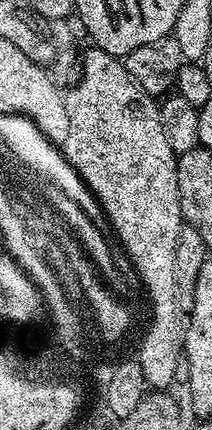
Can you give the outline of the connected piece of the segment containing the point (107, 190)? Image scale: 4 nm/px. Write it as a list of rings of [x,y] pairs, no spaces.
[[[88,46],[82,55],[81,76],[64,92],[66,115],[70,117],[70,131],[62,145],[63,156],[81,176],[82,182],[93,192],[107,223],[116,231],[119,247],[132,260],[140,277],[143,291],[152,299],[152,325],[140,344],[138,359],[145,385],[152,390],[168,390],[176,371],[182,368],[182,324],[176,321],[176,287],[174,286],[174,242],[182,223],[178,198],[176,157],[170,150],[166,133],[162,131],[160,104],[147,96],[126,70],[123,59],[106,54],[106,50]]]

